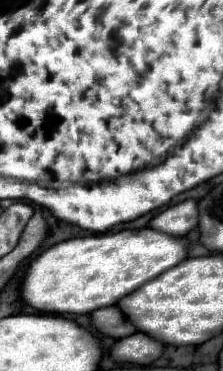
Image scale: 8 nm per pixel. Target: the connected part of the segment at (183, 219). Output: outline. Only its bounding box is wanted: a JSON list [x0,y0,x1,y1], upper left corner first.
[150,198,198,236]

